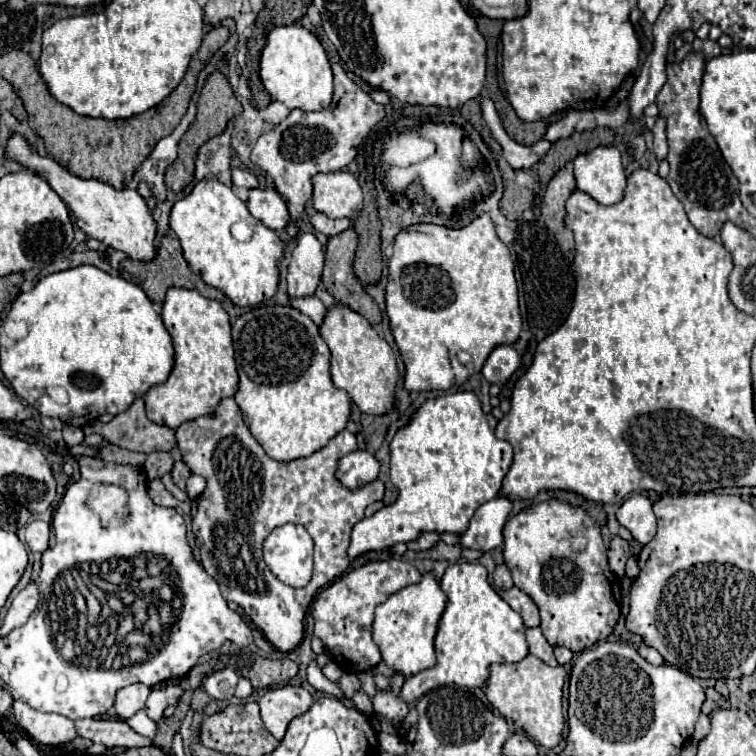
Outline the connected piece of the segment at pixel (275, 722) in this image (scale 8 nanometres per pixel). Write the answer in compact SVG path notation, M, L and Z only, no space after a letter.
M279 687L267 691L261 701L261 717L267 731L281 741L289 723L313 705L313 697L303 687Z

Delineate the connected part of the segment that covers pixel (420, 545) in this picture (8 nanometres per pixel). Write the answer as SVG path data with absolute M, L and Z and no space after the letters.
M423 533L419 539L407 543L407 549L411 551L429 551L439 543L439 535L437 533Z

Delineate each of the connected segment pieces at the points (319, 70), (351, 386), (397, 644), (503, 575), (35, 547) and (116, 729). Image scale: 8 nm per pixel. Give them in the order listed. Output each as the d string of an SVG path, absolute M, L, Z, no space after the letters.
M301 23L277 27L269 33L267 45L261 53L261 81L275 101L281 101L289 109L321 111L329 107L333 99L333 71L327 53L315 33Z
M333 307L327 311L323 327L319 327L325 343L331 349L331 379L335 387L349 393L353 403L361 413L387 415L397 409L395 387L399 381L399 371L395 363L393 349L389 343L375 333L367 319L347 307Z
M431 571L425 573L419 583L397 591L383 605L379 605L375 609L373 639L379 643L383 661L407 677L433 667L435 633L445 607L447 607L447 595L439 587L439 581Z
M497 565L495 573L493 573L493 583L497 589L511 589L513 581L511 581L511 573L505 565Z
M31 521L27 525L27 531L25 531L25 539L27 539L27 545L31 547L31 551L41 551L43 553L49 547L49 533L51 533L49 523Z
M79 719L75 721L77 733L93 743L101 743L105 747L147 747L153 741L135 733L125 721L111 719Z

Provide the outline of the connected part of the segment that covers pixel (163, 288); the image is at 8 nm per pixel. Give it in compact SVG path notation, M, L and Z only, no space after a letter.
M167 235L167 237L161 239L159 255L157 255L151 263L139 263L139 261L133 261L133 259L123 259L123 261L121 261L121 277L127 279L127 281L131 281L131 283L135 283L135 285L139 285L139 287L147 293L147 297L149 297L153 303L159 303L159 305L163 305L165 293L167 293L171 287L195 289L195 291L199 291L203 297L215 299L215 301L219 301L219 303L223 303L223 299L225 299L225 295L223 295L219 289L213 289L213 287L205 285L199 275L191 273L187 261L185 261L185 257L183 257L181 245L179 245L179 241L177 241L175 235Z

